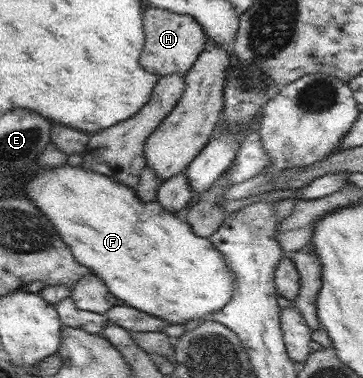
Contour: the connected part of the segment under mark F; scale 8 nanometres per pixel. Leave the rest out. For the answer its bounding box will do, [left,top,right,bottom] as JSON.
[24,165,234,324]

